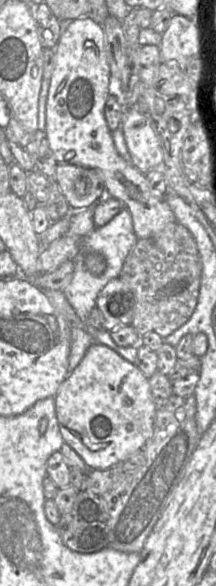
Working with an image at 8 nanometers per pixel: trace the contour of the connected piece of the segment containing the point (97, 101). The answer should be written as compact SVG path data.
M86 17L72 20L57 44L56 65L48 91L45 132L50 149L58 164L95 169L101 175L109 196L120 200L129 209L137 238L146 239L161 232L168 224L176 222L175 215L165 199L166 194L154 190L145 174L135 168L131 162L125 161L117 152L112 132L104 116L109 95L110 64L103 26Z

